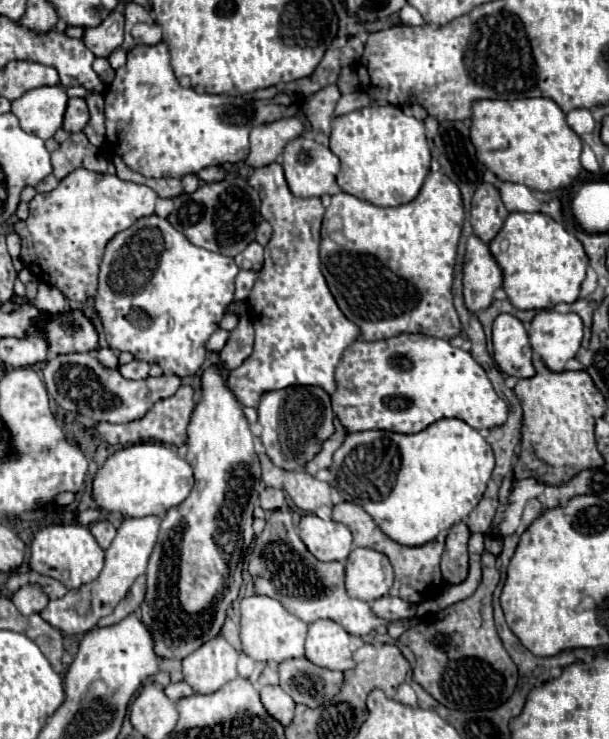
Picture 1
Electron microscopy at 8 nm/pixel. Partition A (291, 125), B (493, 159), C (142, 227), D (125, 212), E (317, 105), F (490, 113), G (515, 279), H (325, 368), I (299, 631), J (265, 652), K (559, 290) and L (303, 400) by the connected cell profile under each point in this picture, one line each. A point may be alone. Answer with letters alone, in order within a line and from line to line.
A
B F
C
D
E
G K
H
I J
L

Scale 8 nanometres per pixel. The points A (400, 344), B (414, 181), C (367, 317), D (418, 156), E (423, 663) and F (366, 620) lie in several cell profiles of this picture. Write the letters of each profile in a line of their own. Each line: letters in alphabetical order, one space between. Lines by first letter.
A
B D
C
E
F

